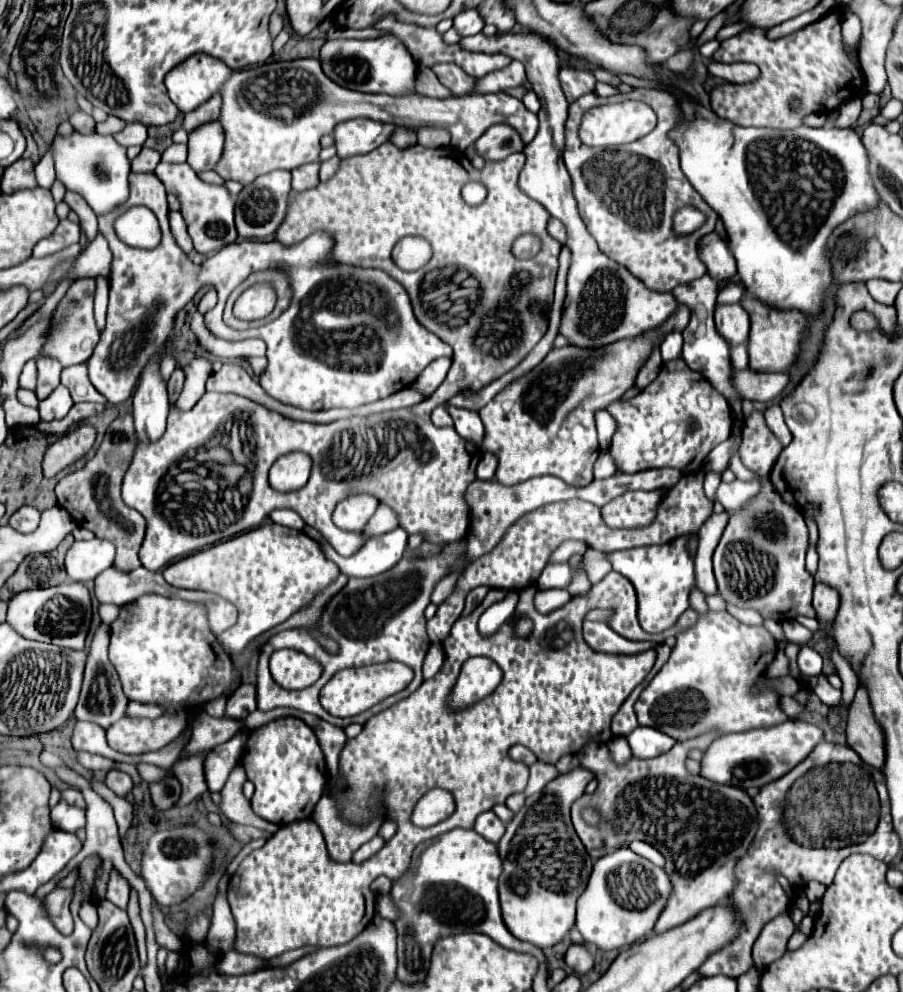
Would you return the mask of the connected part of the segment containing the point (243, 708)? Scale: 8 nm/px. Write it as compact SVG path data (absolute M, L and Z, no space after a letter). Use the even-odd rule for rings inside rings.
M241 684L229 698L225 706L225 716L235 718L235 720L245 720L255 706L255 686L253 684Z

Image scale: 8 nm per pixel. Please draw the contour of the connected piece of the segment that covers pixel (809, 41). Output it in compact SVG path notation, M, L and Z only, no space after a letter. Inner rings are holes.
M833 12L829 16L825 16L823 20L817 20L785 38L779 40L767 40L765 38L765 30L759 28L751 28L745 30L743 34L737 34L725 42L721 42L721 48L713 54L715 62L753 62L759 66L761 76L753 82L747 84L724 83L717 86L711 92L711 108L719 118L725 118L737 126L767 126L767 128L797 128L801 124L801 118L807 114L825 114L825 112L833 112L833 108L837 108L841 102L849 100L851 96L859 96L861 94L861 86L863 86L863 76L859 72L859 68L855 68L845 52L843 52L843 44L841 44L841 14ZM793 98L799 100L799 110L791 110L791 102Z

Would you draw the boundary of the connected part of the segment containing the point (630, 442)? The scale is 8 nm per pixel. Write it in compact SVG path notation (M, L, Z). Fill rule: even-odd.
M683 358L665 362L657 380L647 390L631 400L611 402L607 412L617 422L609 452L617 468L627 474L663 467L676 468L683 476L686 468L686 474L696 474L709 450L730 437L733 422L727 400L699 372L689 370Z

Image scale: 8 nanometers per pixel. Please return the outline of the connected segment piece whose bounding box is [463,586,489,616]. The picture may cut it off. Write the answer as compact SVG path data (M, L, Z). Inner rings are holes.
M475 588L475 590L471 590L471 594L467 596L467 602L465 602L465 610L463 610L463 616L467 616L467 614L471 614L473 612L473 608L477 606L477 604L481 604L481 600L485 598L485 594L489 592L489 588Z

